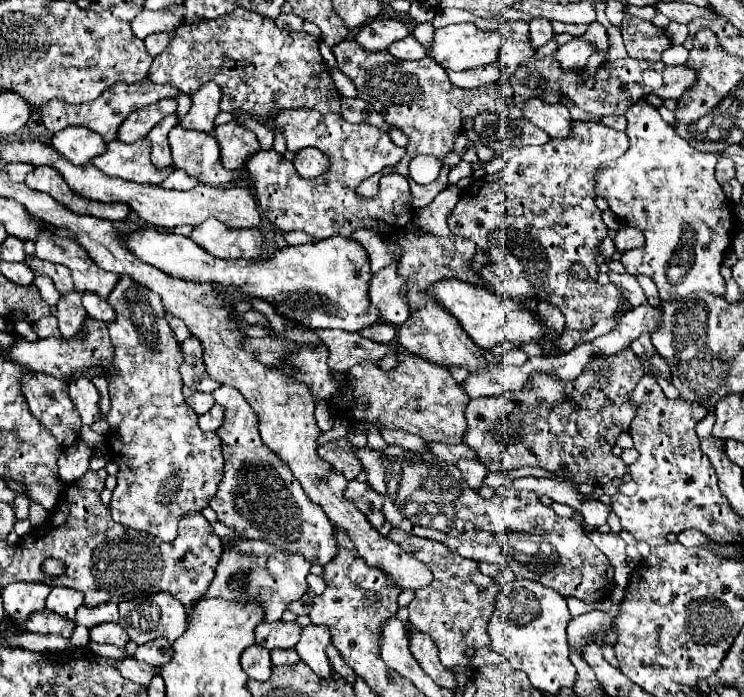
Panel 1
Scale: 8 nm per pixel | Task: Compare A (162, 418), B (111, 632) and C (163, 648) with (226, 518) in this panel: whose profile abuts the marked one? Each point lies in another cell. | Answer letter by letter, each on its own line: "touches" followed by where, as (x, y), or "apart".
A: touches (223, 467)
B: apart
C: apart

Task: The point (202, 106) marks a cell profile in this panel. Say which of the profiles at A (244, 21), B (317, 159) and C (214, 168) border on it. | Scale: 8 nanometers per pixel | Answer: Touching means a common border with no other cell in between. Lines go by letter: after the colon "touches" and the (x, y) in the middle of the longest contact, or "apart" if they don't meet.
A: touches (218, 87)
B: apart
C: touches (195, 129)

